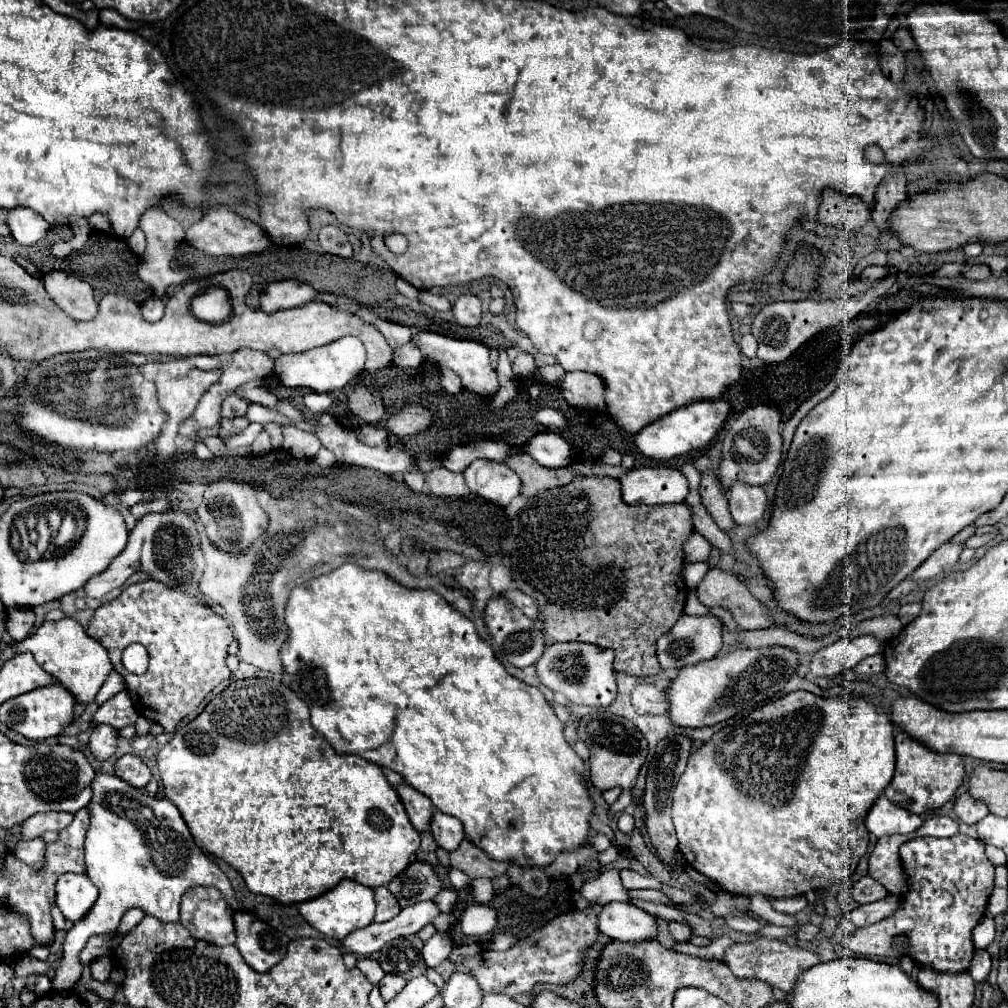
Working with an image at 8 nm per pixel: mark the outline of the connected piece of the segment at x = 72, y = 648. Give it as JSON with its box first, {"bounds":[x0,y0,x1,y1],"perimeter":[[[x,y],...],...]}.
{"bounds":[26,618,112,704],"perimeter":[[[62,618],[56,622],[44,622],[40,624],[26,640],[26,650],[36,658],[36,662],[50,674],[54,676],[70,694],[76,698],[78,704],[90,704],[108,674],[112,672],[112,664],[108,658],[108,652],[98,646],[96,640],[90,640],[86,636],[84,628],[72,620],[72,618]]]}

